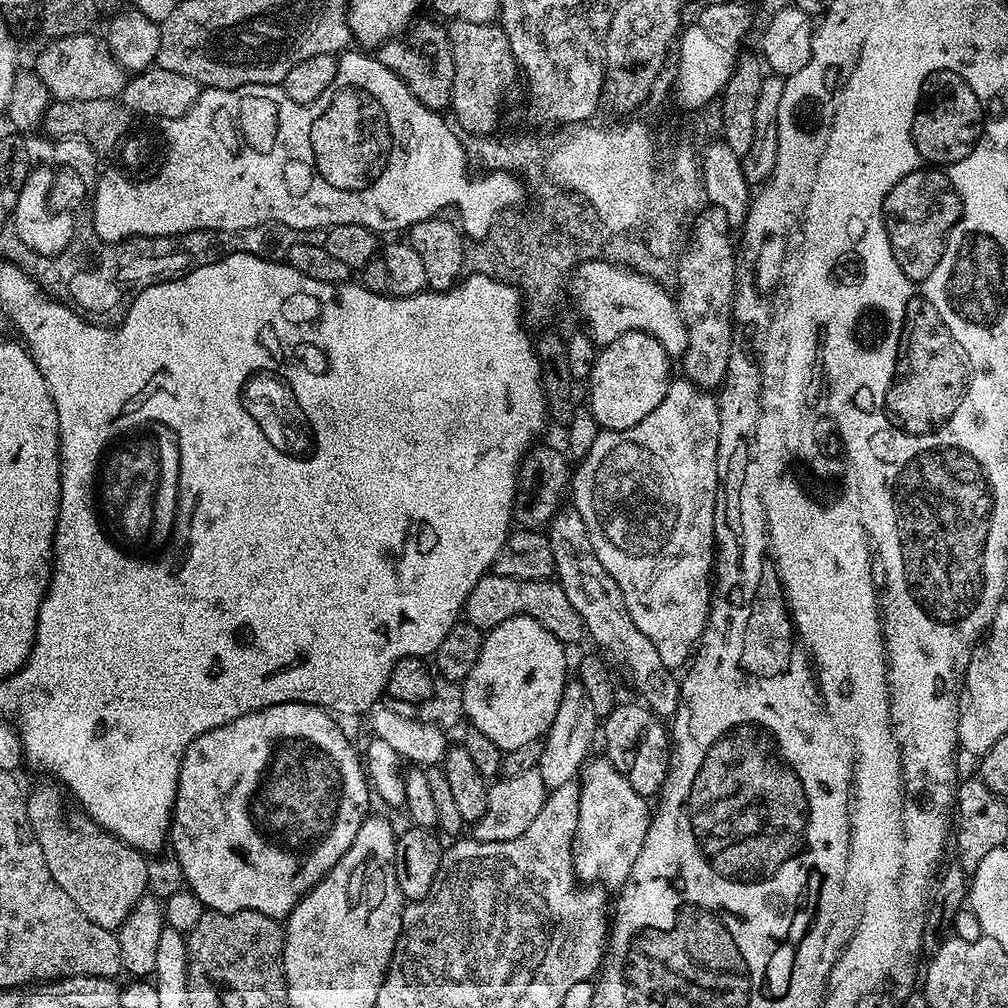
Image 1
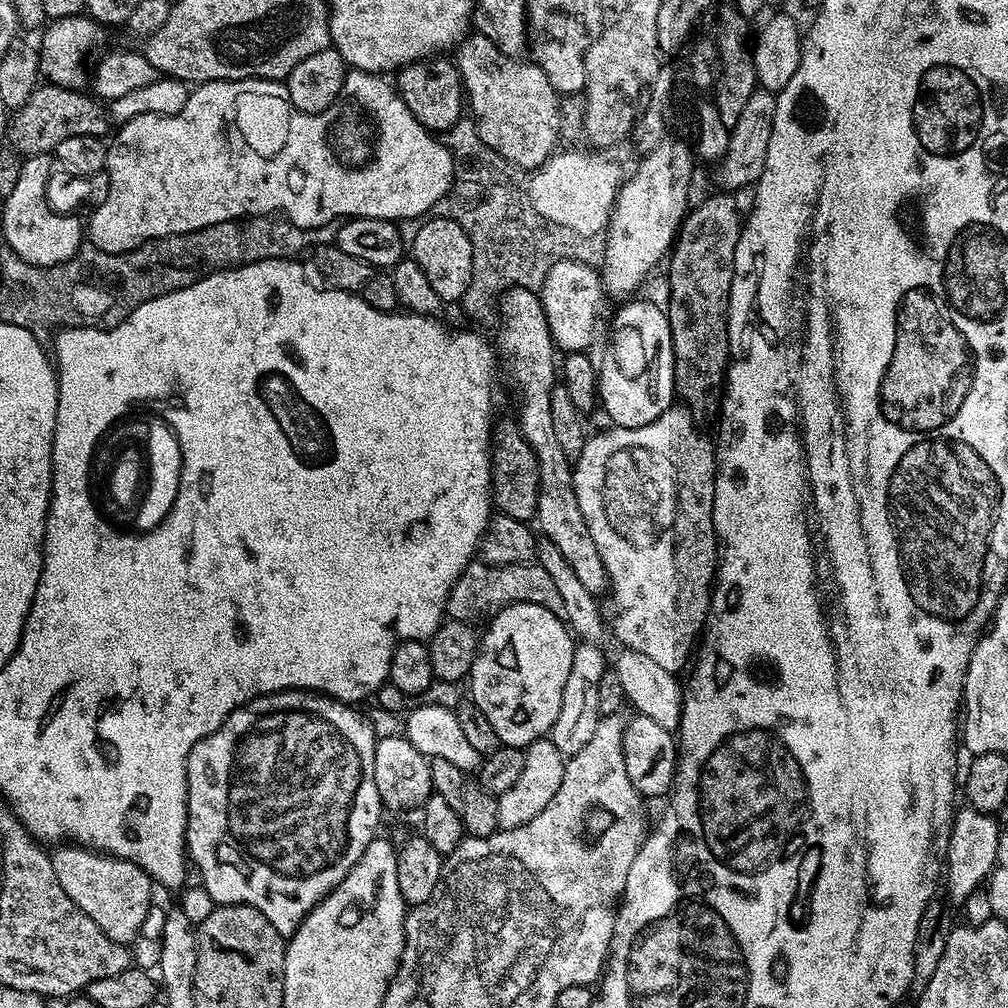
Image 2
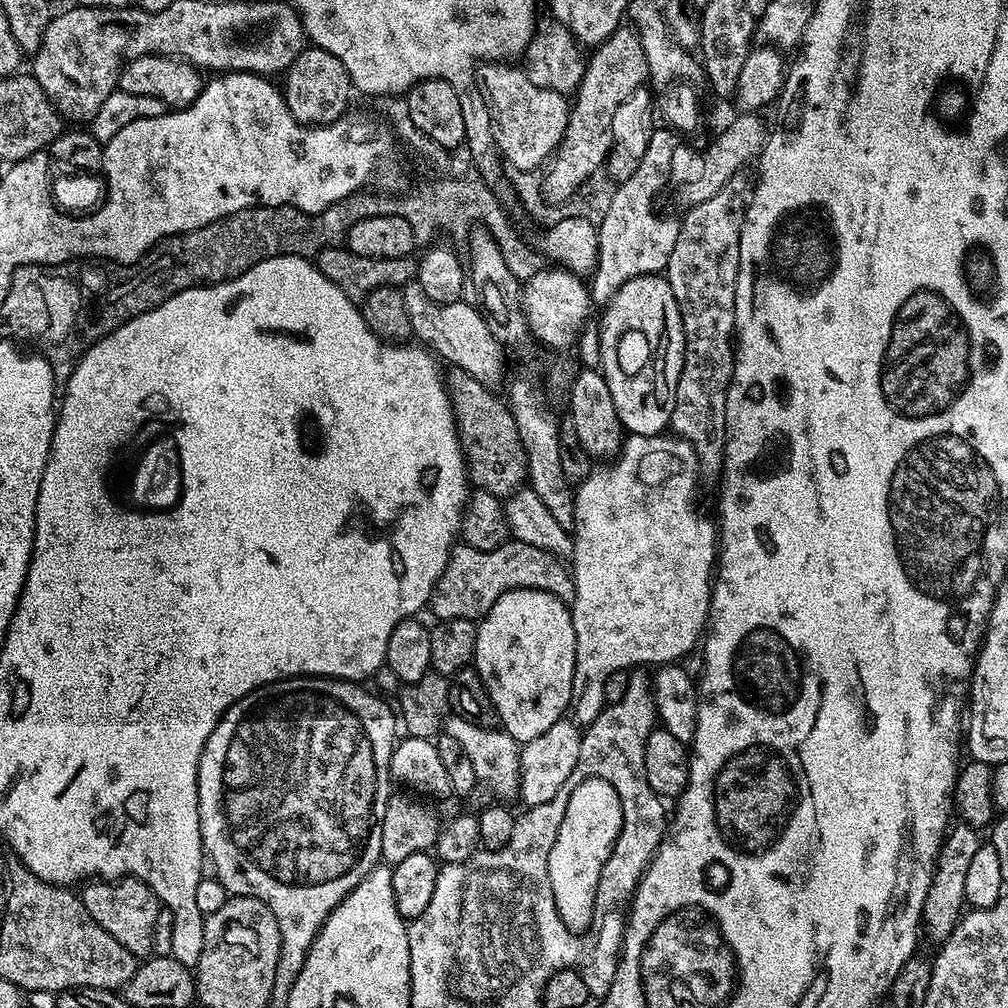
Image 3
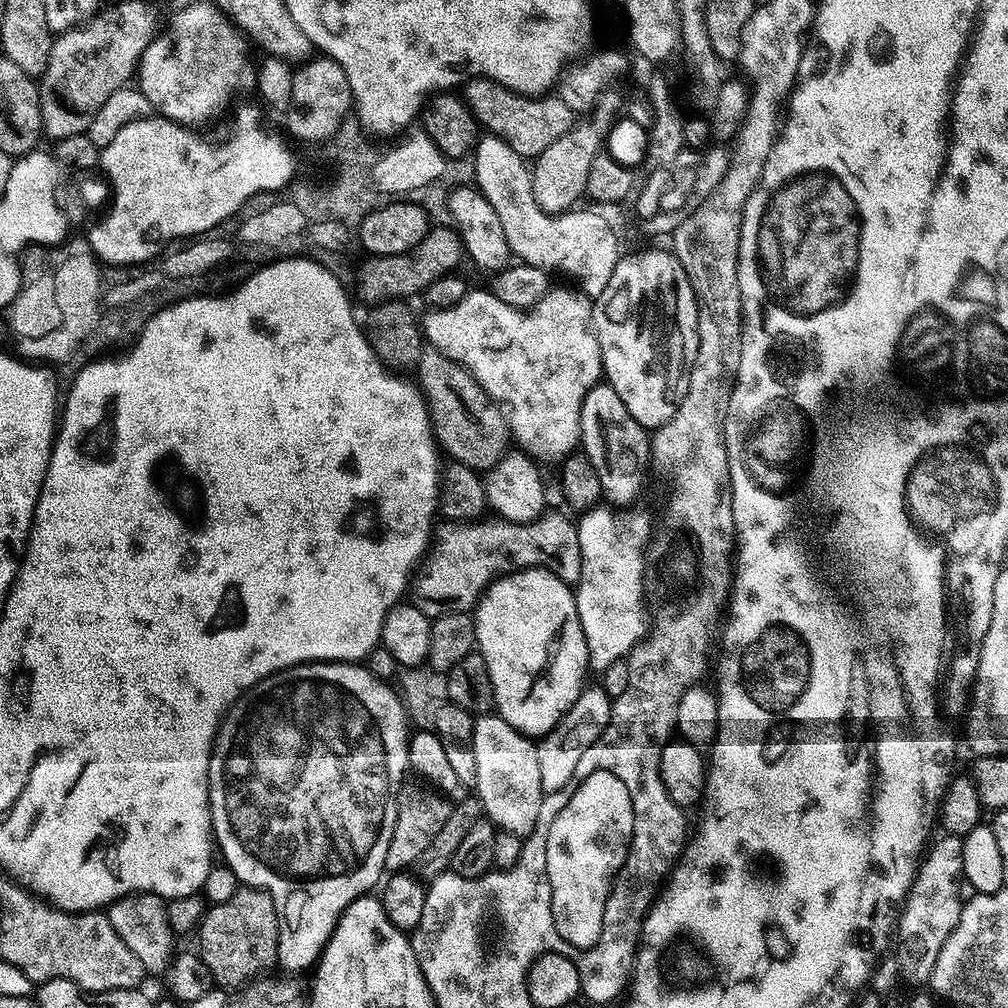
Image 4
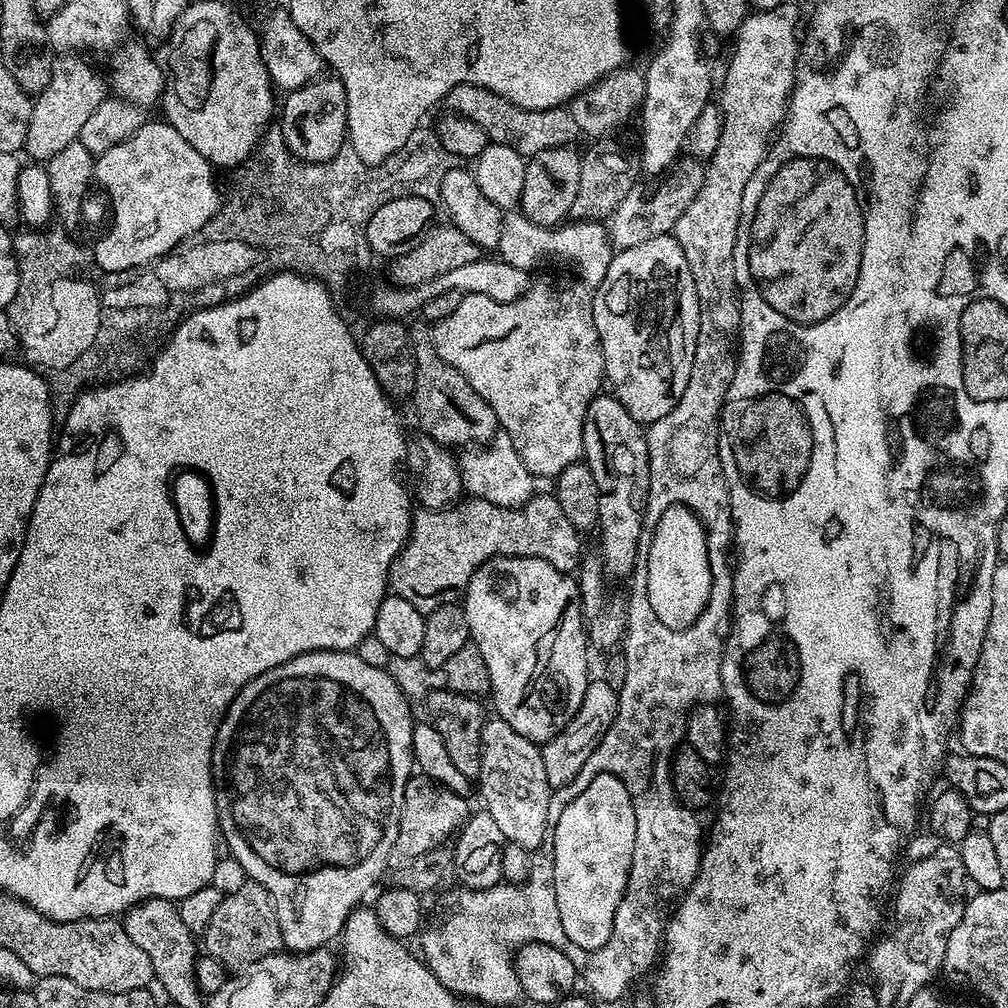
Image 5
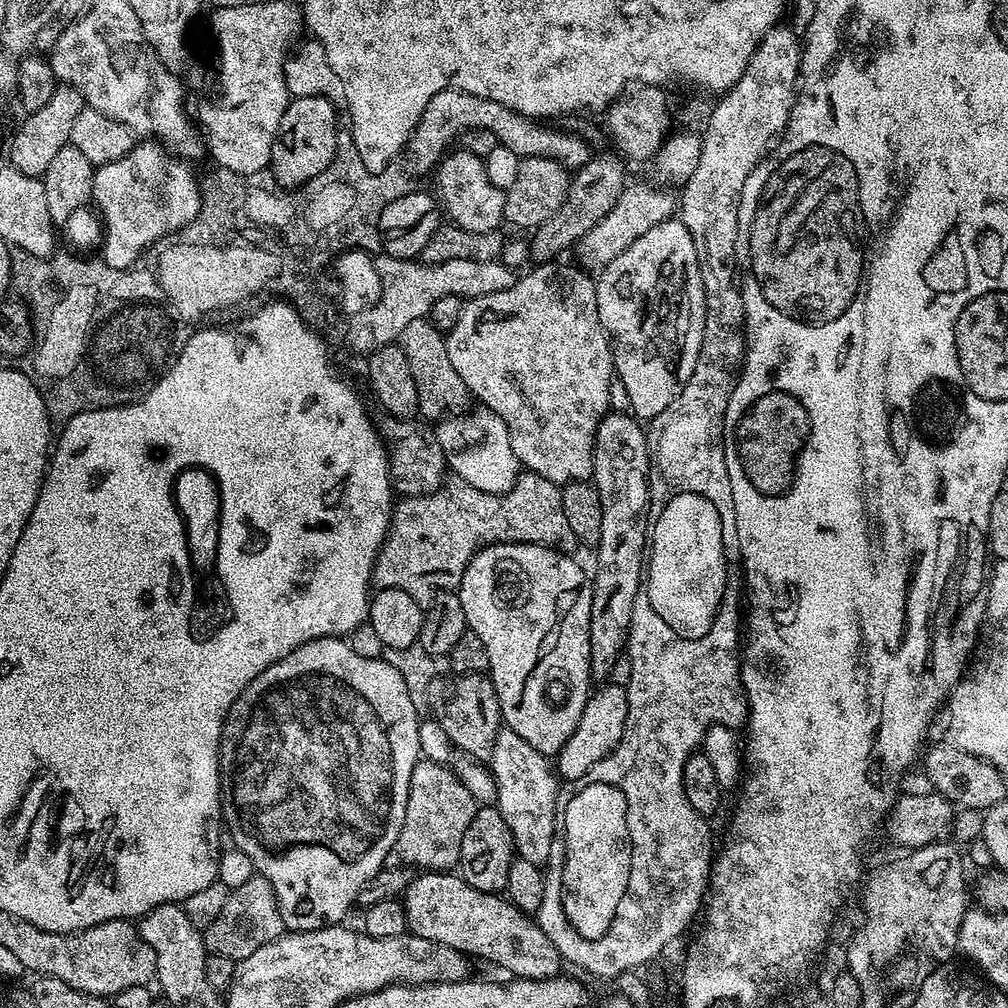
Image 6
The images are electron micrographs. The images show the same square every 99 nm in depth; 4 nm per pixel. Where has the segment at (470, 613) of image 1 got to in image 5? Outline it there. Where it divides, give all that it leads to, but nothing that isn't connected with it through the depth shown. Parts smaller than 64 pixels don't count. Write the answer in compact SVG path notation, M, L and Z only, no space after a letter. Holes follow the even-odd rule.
M533 494L519 510L464 498L450 508L420 510L413 515L412 533L388 571L388 587L406 598L414 610L427 614L438 606L457 603L470 578L496 556L542 558L560 572L575 573L582 564L580 538L581 533L570 524L555 494Z

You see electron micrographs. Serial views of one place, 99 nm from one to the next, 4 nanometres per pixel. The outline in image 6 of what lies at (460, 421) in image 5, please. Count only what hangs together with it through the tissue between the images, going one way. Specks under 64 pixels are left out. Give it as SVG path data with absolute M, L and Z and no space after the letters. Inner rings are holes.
M425 318L410 322L410 326L402 330L398 345L402 354L406 356L410 371L414 376L414 384L418 392L418 412L425 421L439 422L448 417L459 417L469 411L470 393L466 382L458 378L458 370L454 370L450 362L445 333L439 332L432 325L431 319Z

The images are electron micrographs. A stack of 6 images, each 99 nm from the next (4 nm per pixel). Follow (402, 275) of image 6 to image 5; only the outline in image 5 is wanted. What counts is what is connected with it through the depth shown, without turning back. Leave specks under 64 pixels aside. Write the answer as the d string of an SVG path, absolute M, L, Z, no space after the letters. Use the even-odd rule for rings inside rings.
M481 258L469 262L467 266L457 266L454 270L449 270L446 274L425 284L420 284L416 288L388 286L388 289L380 297L375 297L374 312L380 318L406 318L404 316L410 315L411 312L419 313L423 309L424 303L430 298L434 298L434 294L442 294L446 290L458 290L465 296L482 294L486 298L494 298L494 302L505 304L514 302L523 292L527 292L529 283L530 276L527 271L510 266L499 258L493 258L493 260Z

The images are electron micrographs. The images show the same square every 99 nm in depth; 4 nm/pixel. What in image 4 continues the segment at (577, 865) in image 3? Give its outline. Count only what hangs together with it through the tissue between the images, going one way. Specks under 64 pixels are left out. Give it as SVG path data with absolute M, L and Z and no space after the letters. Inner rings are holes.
M600 772L600 776L592 776L592 780L588 780L588 784L584 784L584 788L576 792L576 796L572 796L572 804L568 804L568 808L560 813L560 820L556 820L556 824L552 826L547 865L555 895L554 922L559 925L563 936L577 945L592 944L596 940L600 930L600 913L604 908L588 908L588 904L596 904L596 900L604 901L605 896L600 896L600 892L604 892L604 888L600 888L600 880L584 880L584 884L576 880L576 868L572 868L572 864L576 864L580 840L584 840L584 832L576 832L576 828L584 828L584 824L596 824L596 820L600 820L600 824L608 824L608 828L612 828L612 836L600 836L604 844L596 844L596 836L592 836L592 840L584 840L584 852L588 852L588 848L612 848L612 852L616 852L616 860L624 860L632 837L628 828L634 828L634 810L629 796L624 796L625 791L626 788L620 788L620 784L612 780L612 776L604 776L604 772ZM576 808L600 808L600 816L596 816L596 812L584 812L584 816L580 816ZM580 820L584 820L584 824L580 824ZM568 828L572 828L572 836L568 836ZM576 836L580 836L580 840L576 840ZM568 840L572 840L572 844L568 844ZM560 848L564 848L564 856L560 856ZM568 852L572 852L572 856L568 856ZM568 900L576 900L576 908L564 908Z

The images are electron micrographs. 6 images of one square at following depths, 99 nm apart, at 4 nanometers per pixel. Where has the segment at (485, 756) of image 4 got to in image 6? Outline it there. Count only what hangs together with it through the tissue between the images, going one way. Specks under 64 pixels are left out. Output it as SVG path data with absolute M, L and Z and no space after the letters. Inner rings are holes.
M502 730L496 736L490 771L496 783L494 807L499 810L506 826L512 831L513 849L518 853L519 859L544 866L550 854L550 844L558 833L558 776L549 757L534 750L534 746L518 738L518 734Z

